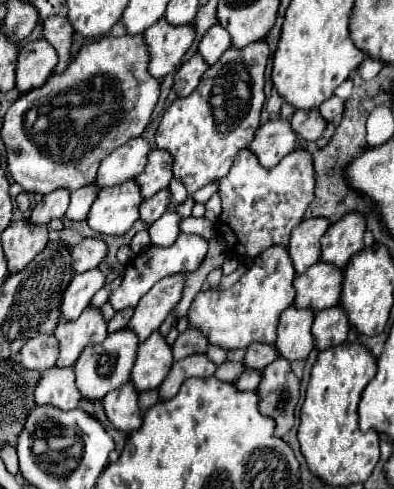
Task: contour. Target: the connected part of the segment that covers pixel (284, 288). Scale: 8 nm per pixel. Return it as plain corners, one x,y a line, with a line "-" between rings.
269,247
255,261
253,267
239,277
227,291
201,291
189,311
189,327
199,329
209,345
217,345
225,351
245,349
251,343
275,343
275,329
283,309
293,305
295,269
285,247

